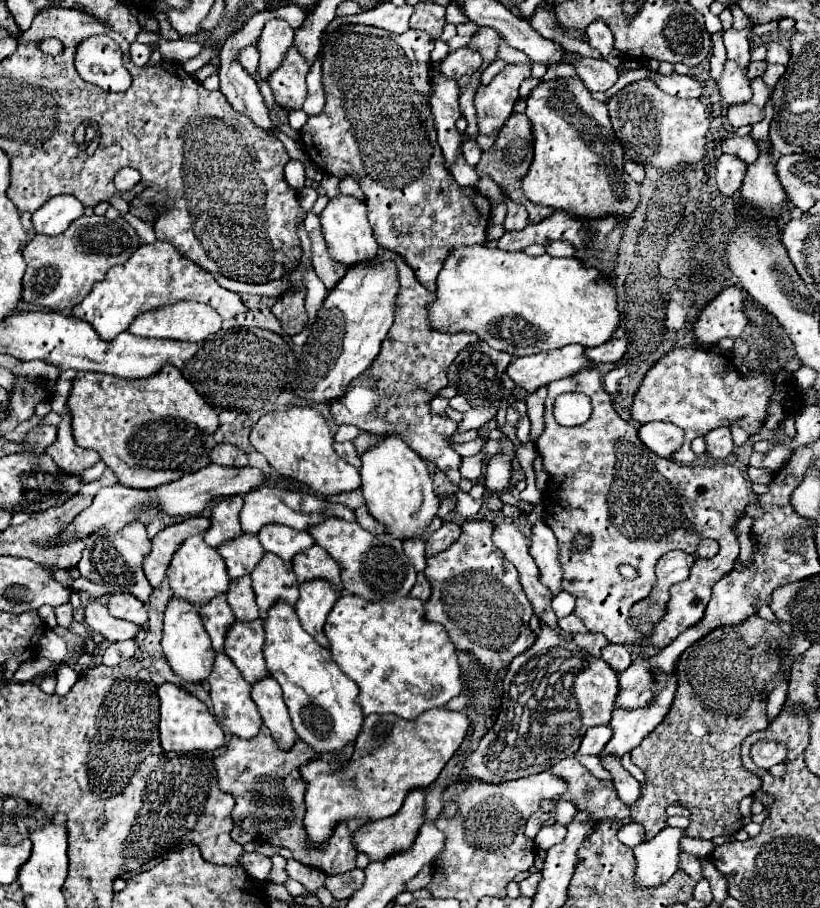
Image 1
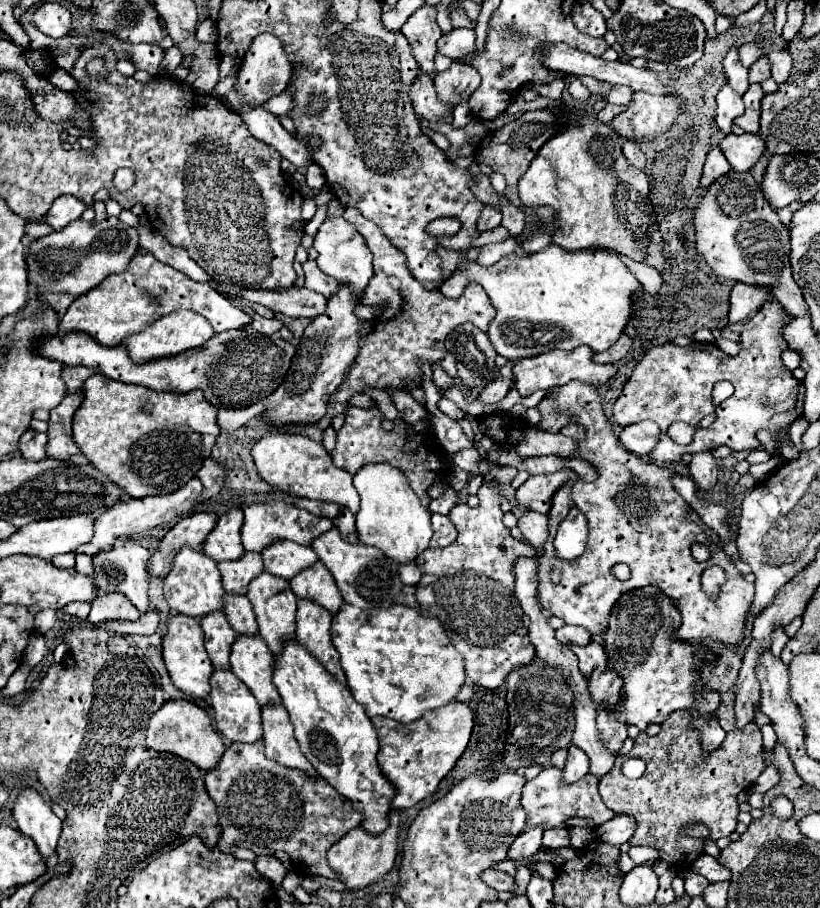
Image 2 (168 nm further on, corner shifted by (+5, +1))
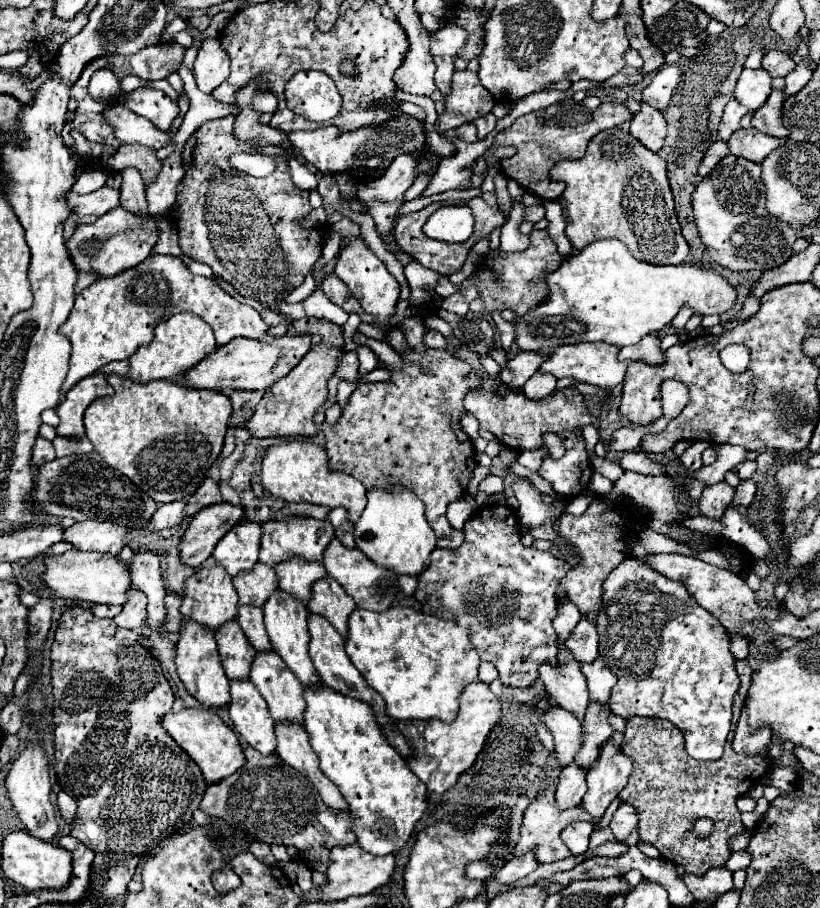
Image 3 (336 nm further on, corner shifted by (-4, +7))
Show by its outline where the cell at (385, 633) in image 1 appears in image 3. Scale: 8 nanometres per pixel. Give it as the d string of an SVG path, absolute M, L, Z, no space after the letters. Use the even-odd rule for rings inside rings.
M356 608L350 618L348 618L348 634L346 634L346 652L350 656L350 660L354 662L354 666L358 668L358 672L364 676L364 680L382 696L382 700L386 702L386 714L390 718L396 718L396 720L432 720L432 718L438 718L438 720L444 720L444 722L452 722L454 716L458 714L458 696L462 694L462 690L470 684L470 682L476 682L476 676L478 676L478 666L480 666L480 656L478 652L472 648L470 644L470 638L468 638L468 632L464 628L460 628L458 624L454 624L452 620L444 620L444 618L438 618L438 616L430 616L430 614L422 614L422 612L416 612L414 608L388 608L386 612L370 612L370 610L362 610L362 608Z

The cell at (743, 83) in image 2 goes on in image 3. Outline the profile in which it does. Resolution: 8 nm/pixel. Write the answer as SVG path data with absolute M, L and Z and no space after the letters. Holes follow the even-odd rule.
M744 68L738 82L736 82L736 98L754 112L758 106L762 106L772 90L772 78L764 68L752 70Z

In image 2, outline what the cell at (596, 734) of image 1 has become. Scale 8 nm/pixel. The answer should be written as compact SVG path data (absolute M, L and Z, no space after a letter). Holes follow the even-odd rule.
M571 746L565 768L563 768L563 782L573 784L573 782L581 780L587 772L589 772L589 758L585 758L583 750Z

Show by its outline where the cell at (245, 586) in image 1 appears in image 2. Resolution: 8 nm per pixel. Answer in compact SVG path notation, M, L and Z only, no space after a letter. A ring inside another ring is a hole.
M225 594L223 596L223 612L231 624L231 628L237 634L245 634L245 636L255 636L257 630L257 620L253 614L253 606L249 602L247 596L231 596Z

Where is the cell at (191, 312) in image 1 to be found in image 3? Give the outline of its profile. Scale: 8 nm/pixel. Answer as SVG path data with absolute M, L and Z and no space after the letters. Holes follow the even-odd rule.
M194 312L174 314L156 326L156 334L150 344L142 344L138 352L130 356L130 378L136 382L150 382L182 376L188 368L198 364L198 360L202 360L206 352L212 352L212 348L216 348L216 340L210 324L206 324Z

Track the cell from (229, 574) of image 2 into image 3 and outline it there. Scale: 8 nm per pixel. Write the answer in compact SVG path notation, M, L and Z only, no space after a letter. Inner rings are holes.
M258 562L252 570L242 570L232 578L232 584L240 596L240 604L264 604L278 588L276 572L270 564Z

